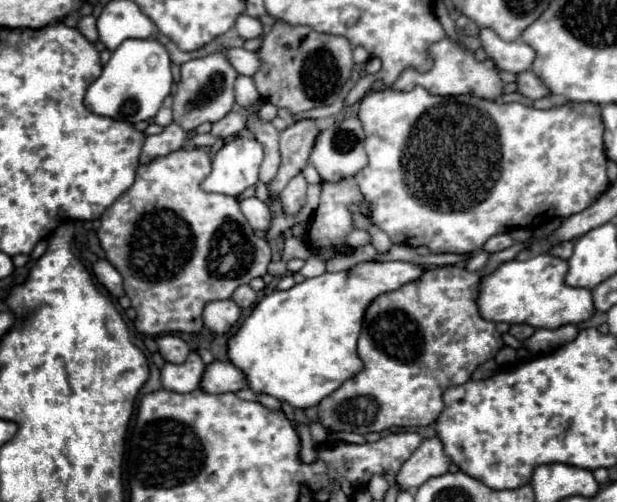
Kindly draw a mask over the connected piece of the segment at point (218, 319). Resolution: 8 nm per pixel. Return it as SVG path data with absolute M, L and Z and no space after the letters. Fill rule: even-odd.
M209 301L203 309L203 325L209 327L213 333L227 333L229 327L239 319L241 309L235 301Z

